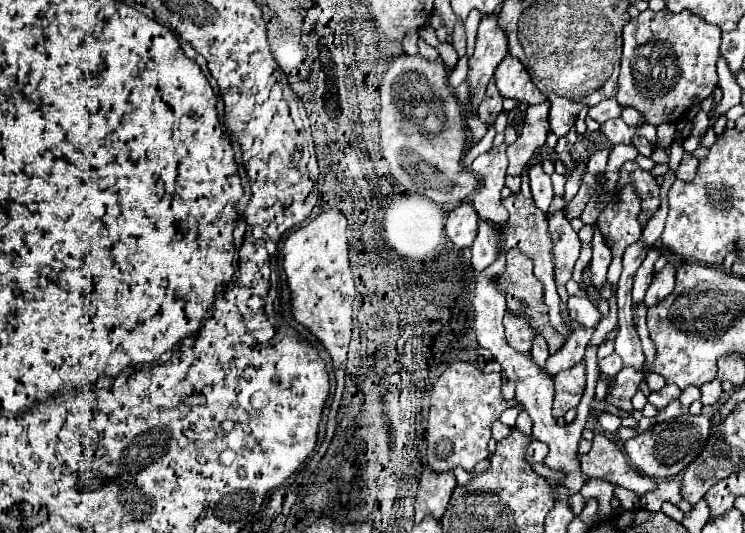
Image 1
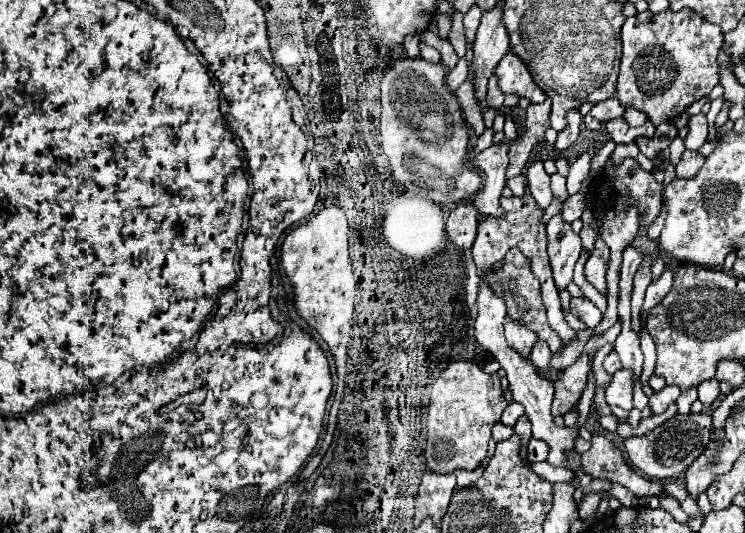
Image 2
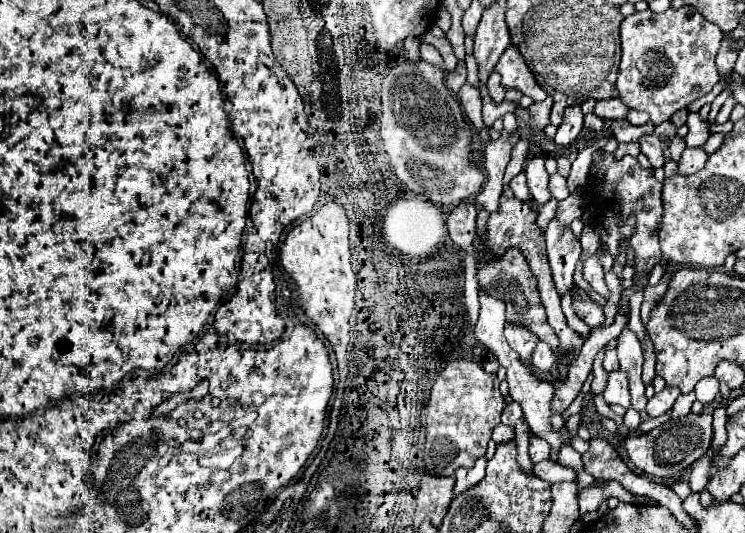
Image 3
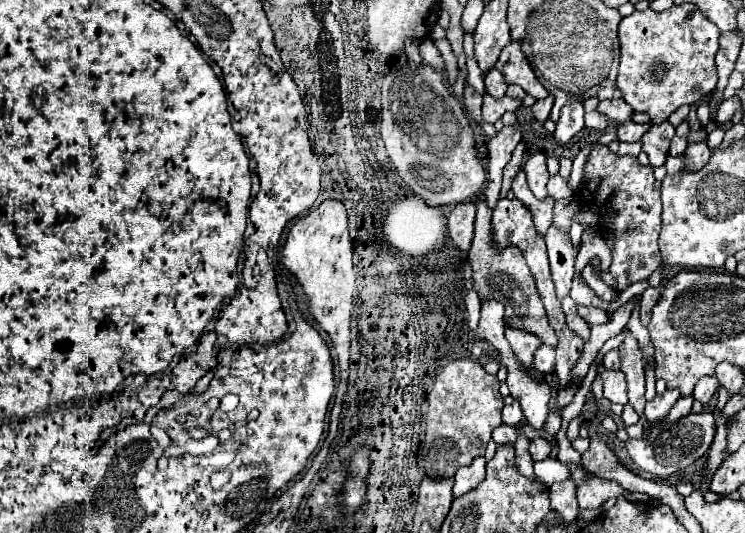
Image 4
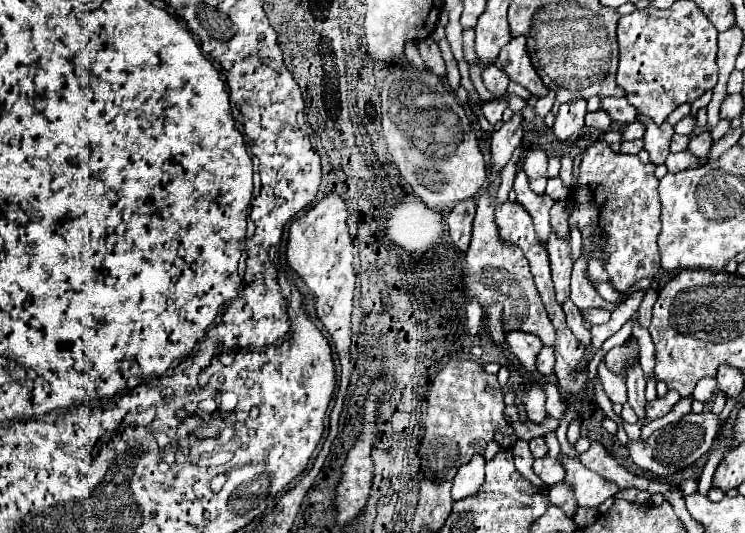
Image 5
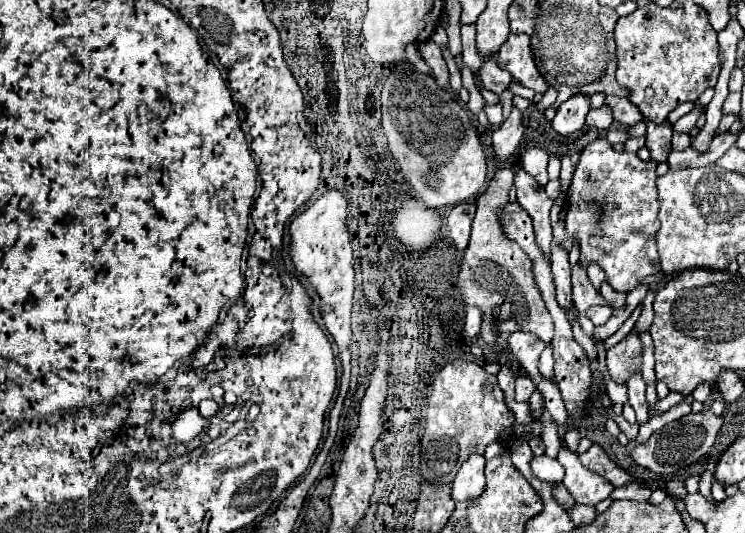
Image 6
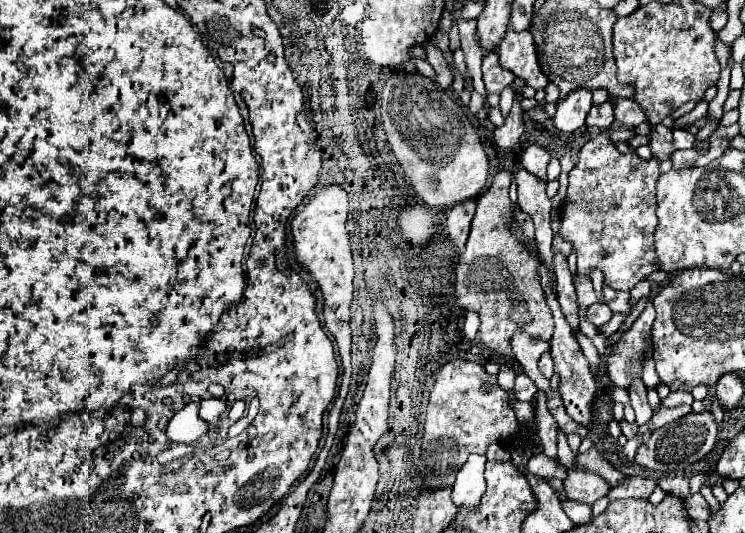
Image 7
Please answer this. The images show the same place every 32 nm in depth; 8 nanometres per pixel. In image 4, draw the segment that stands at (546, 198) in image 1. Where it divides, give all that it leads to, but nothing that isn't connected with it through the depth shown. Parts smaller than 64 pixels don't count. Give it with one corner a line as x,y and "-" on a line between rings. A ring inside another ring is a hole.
542,152
530,154
524,172
528,176
528,186
534,192
536,198
548,198
546,182
548,182
548,172
546,172
546,156

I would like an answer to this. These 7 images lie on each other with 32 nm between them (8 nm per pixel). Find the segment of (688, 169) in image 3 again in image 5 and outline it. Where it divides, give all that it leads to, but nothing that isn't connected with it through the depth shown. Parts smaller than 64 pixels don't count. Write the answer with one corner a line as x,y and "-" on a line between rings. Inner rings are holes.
704,130
702,134
698,134
698,138
692,138
688,144
688,152
698,158
700,166
704,166
710,156
710,132

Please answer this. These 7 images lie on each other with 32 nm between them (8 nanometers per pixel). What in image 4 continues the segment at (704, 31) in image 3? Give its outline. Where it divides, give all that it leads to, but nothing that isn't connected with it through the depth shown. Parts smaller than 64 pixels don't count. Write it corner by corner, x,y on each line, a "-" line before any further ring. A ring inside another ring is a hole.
682,4
682,6
672,6
664,12
654,12
652,8
644,12
634,12
626,18
622,18
620,28
618,28
618,38
620,38
620,68
618,68
618,80
616,86
622,92
622,98
632,106
634,112
648,112
650,120
654,124
662,124
668,120
668,116
678,110
684,104
694,104
702,96
710,94
716,88
718,74
716,74
716,64
714,56
718,52
718,38
720,30
704,18
704,14
692,6
692,4

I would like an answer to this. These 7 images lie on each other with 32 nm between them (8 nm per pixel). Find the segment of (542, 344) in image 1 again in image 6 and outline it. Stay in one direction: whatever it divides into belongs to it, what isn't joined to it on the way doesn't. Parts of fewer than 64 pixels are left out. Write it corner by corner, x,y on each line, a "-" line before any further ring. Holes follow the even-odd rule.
546,348
546,350
540,354
540,358
538,358
538,370
540,370
540,374
542,374
544,378
552,378
552,376
554,376
552,366
554,366
554,356
552,356
552,350

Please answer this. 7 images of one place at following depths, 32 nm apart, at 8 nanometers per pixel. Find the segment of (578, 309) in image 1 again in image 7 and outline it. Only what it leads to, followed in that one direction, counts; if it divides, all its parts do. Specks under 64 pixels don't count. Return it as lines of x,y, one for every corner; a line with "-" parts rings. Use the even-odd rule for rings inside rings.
594,304
594,306
590,306
590,308
586,310
586,318
588,318
596,328
600,328
600,326
604,326
604,324
612,318
612,310
610,310
606,304

